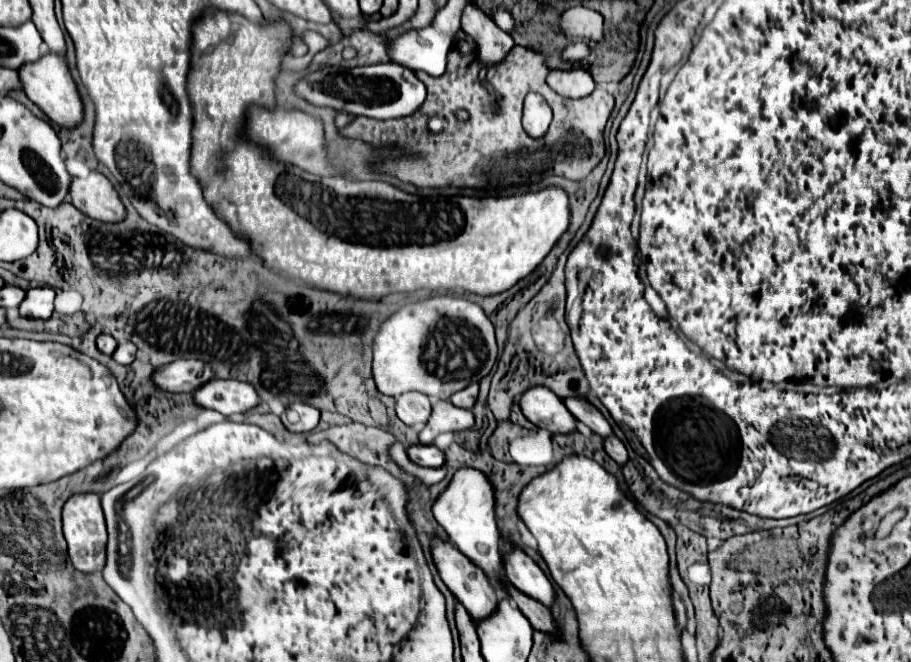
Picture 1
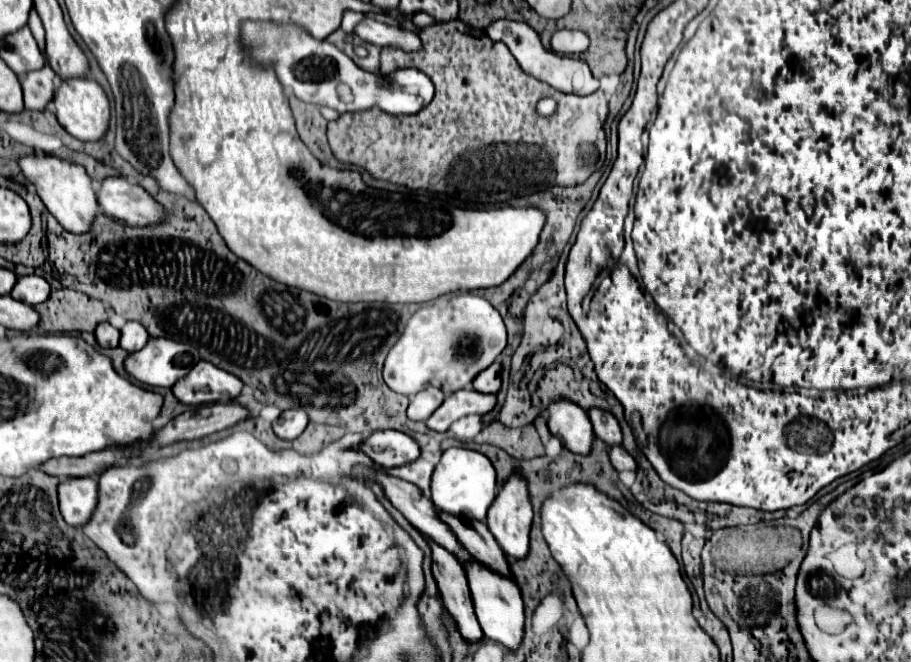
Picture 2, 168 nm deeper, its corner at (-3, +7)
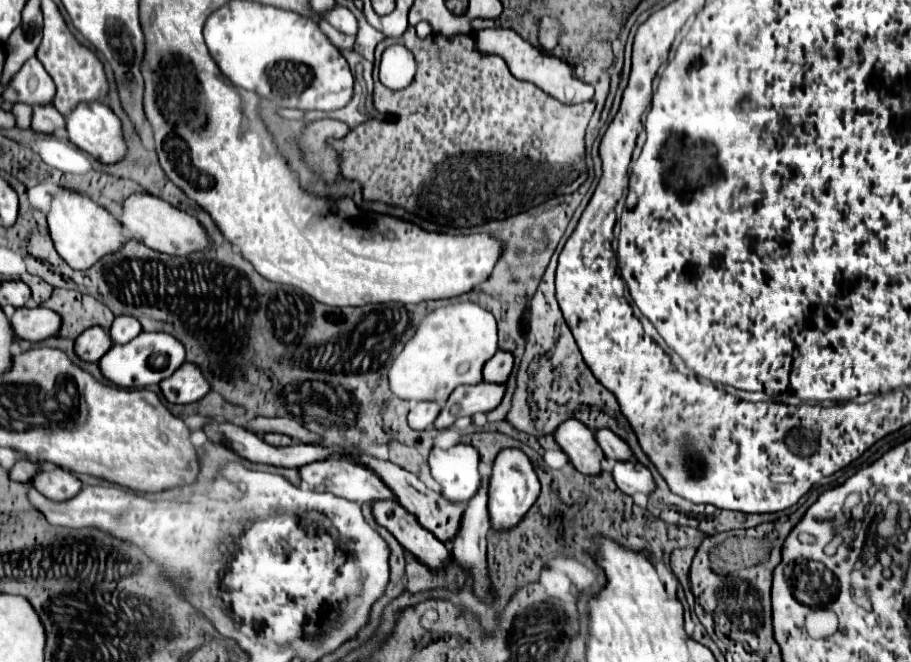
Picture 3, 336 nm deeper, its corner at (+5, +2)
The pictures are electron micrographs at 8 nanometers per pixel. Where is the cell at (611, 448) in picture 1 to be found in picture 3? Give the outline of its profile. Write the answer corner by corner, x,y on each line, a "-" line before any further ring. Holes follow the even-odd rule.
626,460
626,462
616,462
612,468
612,478
616,482
616,486
628,494
650,494
654,490
654,480
648,468
644,468
642,464
638,464
636,460

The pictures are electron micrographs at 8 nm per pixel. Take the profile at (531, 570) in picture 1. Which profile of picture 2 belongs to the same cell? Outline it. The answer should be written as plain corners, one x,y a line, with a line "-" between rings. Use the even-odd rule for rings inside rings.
512,477
512,481
506,481
500,489
500,493
496,495
496,501
492,505
492,509
488,511
488,529
492,531
492,535
496,537
498,545
504,549
506,557
512,559
524,559
528,555
528,533
530,533
530,525
532,525
532,503
530,503
530,493
528,493
528,485
524,485
522,477

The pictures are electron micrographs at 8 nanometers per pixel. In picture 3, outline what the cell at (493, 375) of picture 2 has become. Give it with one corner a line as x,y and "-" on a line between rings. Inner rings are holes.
498,350
482,368
482,376
484,376
484,382
490,382
490,384
504,384
510,376
510,370
512,370
512,354
510,352
502,352

